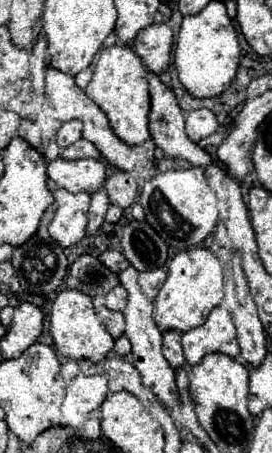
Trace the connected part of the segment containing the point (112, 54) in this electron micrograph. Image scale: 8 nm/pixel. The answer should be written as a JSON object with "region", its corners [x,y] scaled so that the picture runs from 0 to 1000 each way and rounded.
{"region":[[[423,97],[408,106],[379,106],[371,124],[349,137],[349,159],[335,181],[313,194],[313,208],[393,252],[408,283],[423,296],[467,318],[526,318],[555,305],[548,291],[548,243],[555,243],[555,208],[533,168],[533,146],[518,128],[489,115],[482,102]]]}

